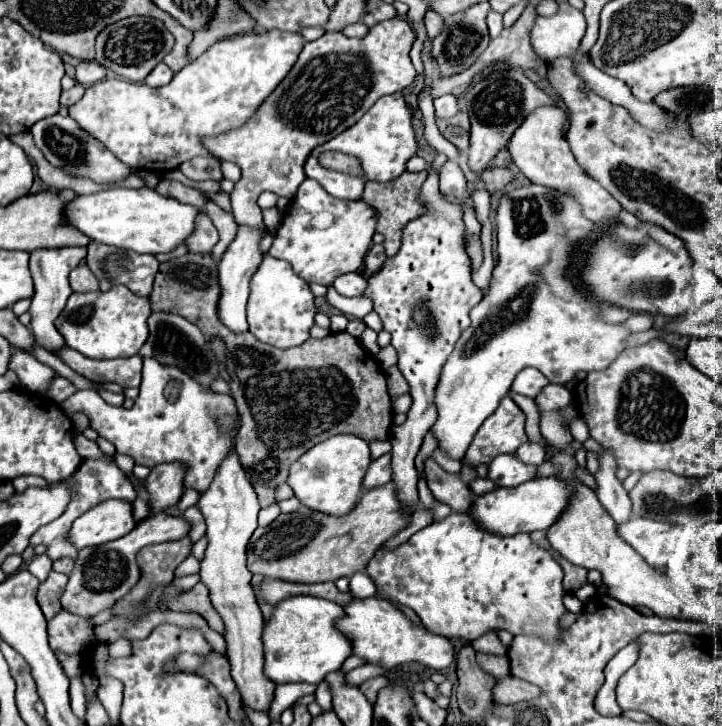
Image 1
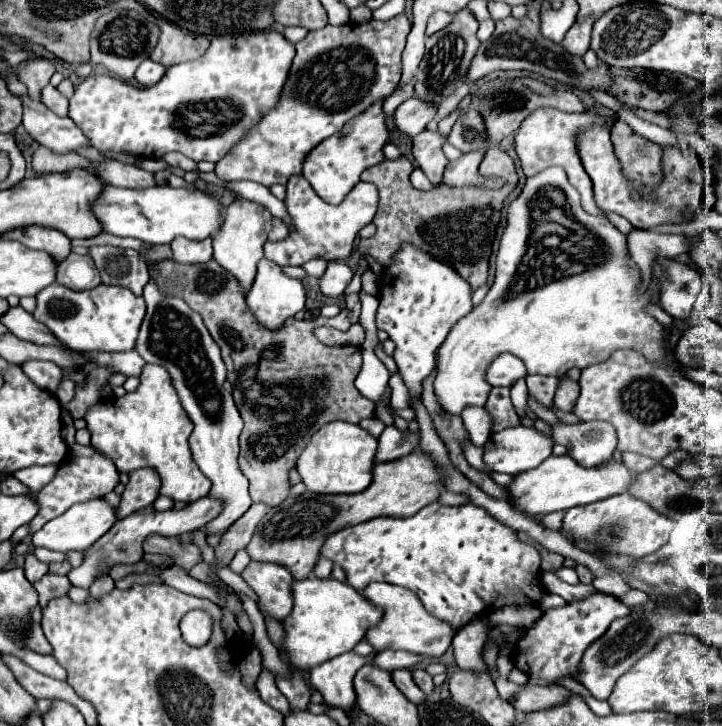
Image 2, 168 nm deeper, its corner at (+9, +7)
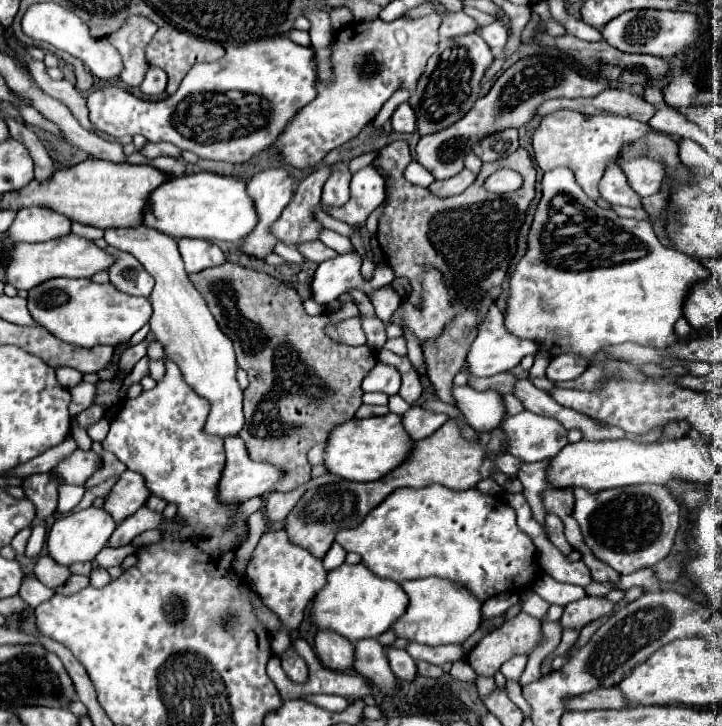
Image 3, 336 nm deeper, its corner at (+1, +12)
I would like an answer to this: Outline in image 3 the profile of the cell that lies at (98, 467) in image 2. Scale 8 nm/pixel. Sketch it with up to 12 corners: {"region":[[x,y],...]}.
{"region":[[63,484],[59,510],[69,512],[85,494],[83,486]]}

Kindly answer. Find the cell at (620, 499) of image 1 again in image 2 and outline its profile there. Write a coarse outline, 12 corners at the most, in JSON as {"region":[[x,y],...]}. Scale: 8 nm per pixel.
{"region":[[605,421],[559,423],[553,439],[587,469],[609,463],[617,433]]}

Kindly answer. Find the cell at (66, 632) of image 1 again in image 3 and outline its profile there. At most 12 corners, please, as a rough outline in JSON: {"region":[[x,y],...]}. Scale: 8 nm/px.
{"region":[[107,570],[91,572],[93,586],[107,586],[111,582]]}

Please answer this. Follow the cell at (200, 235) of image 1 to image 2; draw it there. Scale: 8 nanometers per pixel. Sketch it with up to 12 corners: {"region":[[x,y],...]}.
{"region":[[211,239],[171,241],[177,263],[201,263],[211,259]]}

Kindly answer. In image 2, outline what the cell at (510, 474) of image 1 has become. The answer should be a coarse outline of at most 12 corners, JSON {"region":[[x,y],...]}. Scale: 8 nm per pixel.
{"region":[[533,427],[493,433],[487,469],[507,475],[537,467],[553,443]]}

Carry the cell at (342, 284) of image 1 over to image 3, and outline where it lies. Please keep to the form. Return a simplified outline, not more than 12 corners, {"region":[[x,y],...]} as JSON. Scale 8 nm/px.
{"region":[[357,252],[321,262],[311,300],[329,306],[365,280]]}

